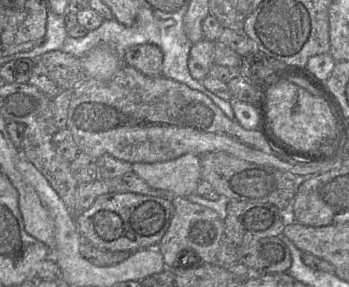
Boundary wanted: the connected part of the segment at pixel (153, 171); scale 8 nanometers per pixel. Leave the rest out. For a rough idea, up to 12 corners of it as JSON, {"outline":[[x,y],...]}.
{"outline":[[200,156],[133,163],[133,173],[154,189],[180,197],[196,193]]}

